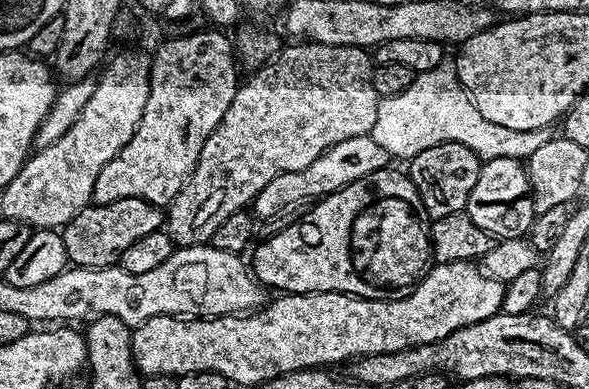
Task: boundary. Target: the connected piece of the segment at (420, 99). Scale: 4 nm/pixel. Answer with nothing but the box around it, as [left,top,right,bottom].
[370,64,553,160]

